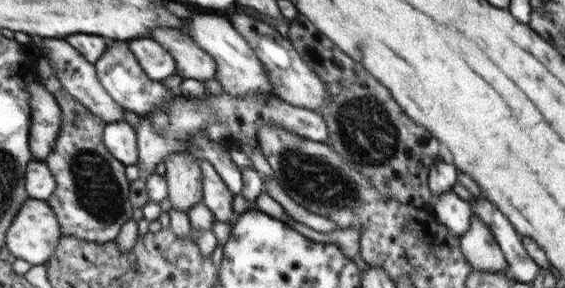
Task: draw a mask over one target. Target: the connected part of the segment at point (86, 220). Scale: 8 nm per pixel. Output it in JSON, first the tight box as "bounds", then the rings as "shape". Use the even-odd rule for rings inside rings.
{"bounds":[44,88,132,245],"shape":[[[64,88],[52,94],[61,107],[61,132],[57,136],[52,152],[44,159],[52,176],[55,178],[55,189],[49,198],[49,204],[57,214],[62,237],[72,236],[80,240],[104,245],[114,242],[122,226],[132,218],[132,206],[128,200],[128,180],[124,176],[124,164],[113,156],[104,143],[104,132],[107,122],[95,115],[74,95]]]}

